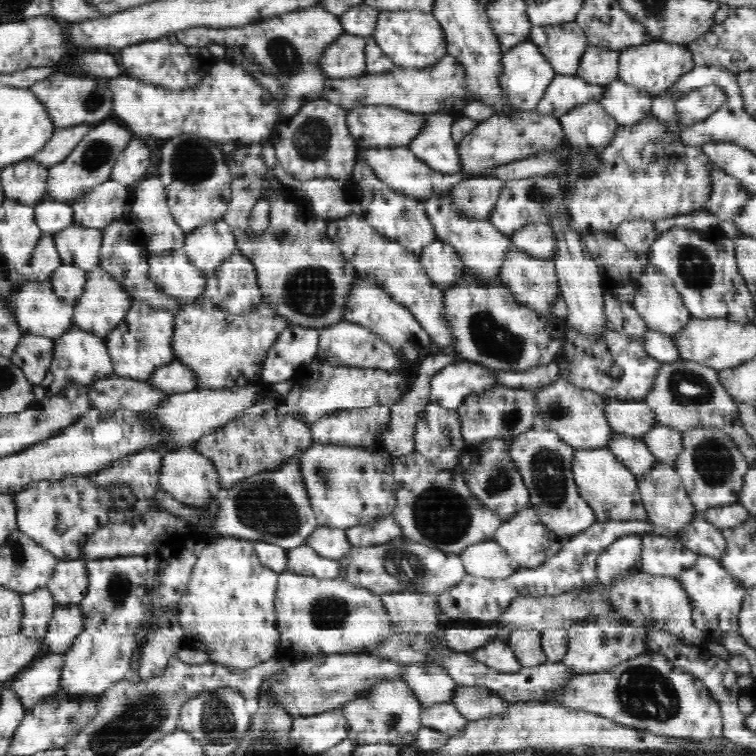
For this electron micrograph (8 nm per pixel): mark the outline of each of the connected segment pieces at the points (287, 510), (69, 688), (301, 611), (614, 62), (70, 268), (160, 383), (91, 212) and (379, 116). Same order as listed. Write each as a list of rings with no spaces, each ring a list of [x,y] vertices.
[[[294,457],[293,459],[290,459],[283,467],[278,468],[276,471],[260,471],[256,474],[253,474],[252,476],[249,476],[246,479],[242,479],[240,482],[237,482],[232,488],[229,488],[228,490],[223,492],[221,499],[219,501],[219,507],[216,509],[214,513],[204,513],[199,507],[191,507],[182,504],[181,502],[178,502],[178,500],[174,499],[174,497],[172,497],[172,495],[168,492],[162,492],[161,494],[158,494],[156,496],[156,500],[158,500],[158,502],[160,503],[160,510],[169,512],[170,514],[175,514],[176,516],[183,518],[187,522],[188,534],[193,529],[203,530],[206,527],[210,527],[210,530],[218,532],[220,536],[236,537],[238,539],[252,540],[254,542],[255,541],[266,542],[266,543],[278,545],[279,547],[282,548],[293,549],[302,545],[306,545],[308,543],[310,536],[313,534],[314,531],[317,530],[317,527],[319,526],[312,505],[310,504],[310,499],[305,484],[303,483],[302,473],[299,470],[298,457]]]
[[[155,555],[117,556],[86,560],[89,587],[79,603],[85,615],[85,626],[63,654],[64,665],[59,691],[68,699],[98,698],[115,681],[129,678],[136,635],[149,603],[149,592],[158,569]]]
[[[282,571],[278,573],[275,592],[275,618],[281,636],[280,646],[297,653],[305,653],[306,659],[334,653],[362,653],[382,644],[395,630],[391,627],[390,617],[386,614],[381,595],[373,589],[350,584],[340,576],[333,579],[306,576],[303,573]]]
[[[588,45],[576,75],[590,84],[608,86],[619,76],[619,51]]]
[[[62,263],[56,272],[50,276],[54,292],[65,301],[74,305],[76,300],[85,291],[86,280],[89,279],[89,271],[73,264]]]
[[[174,360],[167,365],[158,367],[148,383],[157,385],[165,393],[173,395],[188,392],[197,388],[197,375],[182,361]]]
[[[112,179],[94,186],[84,197],[71,202],[75,224],[85,228],[104,229],[115,221],[123,221],[126,210],[130,208],[130,187],[130,185],[124,185]]]
[[[366,105],[349,110],[348,125],[357,140],[359,149],[376,147],[401,147],[410,144],[425,128],[428,114],[411,113],[405,109],[386,105]]]

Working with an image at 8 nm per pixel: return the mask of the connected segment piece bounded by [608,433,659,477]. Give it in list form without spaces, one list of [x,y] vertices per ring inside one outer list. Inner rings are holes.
[[[614,433],[608,447],[637,477],[644,476],[659,463],[641,438]]]

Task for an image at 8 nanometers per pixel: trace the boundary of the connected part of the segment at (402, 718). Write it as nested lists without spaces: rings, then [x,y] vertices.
[[[386,677],[376,682],[363,695],[350,700],[338,710],[350,728],[348,739],[354,746],[392,744],[398,747],[412,746],[421,724],[422,704],[416,699],[406,682],[398,677]]]

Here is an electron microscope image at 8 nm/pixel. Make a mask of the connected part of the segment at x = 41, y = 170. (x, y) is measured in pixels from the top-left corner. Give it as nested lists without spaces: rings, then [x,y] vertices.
[[[27,160],[27,163],[28,173],[24,178],[16,178],[11,165],[3,167],[1,186],[8,199],[36,206],[47,194],[49,170],[34,160]]]

